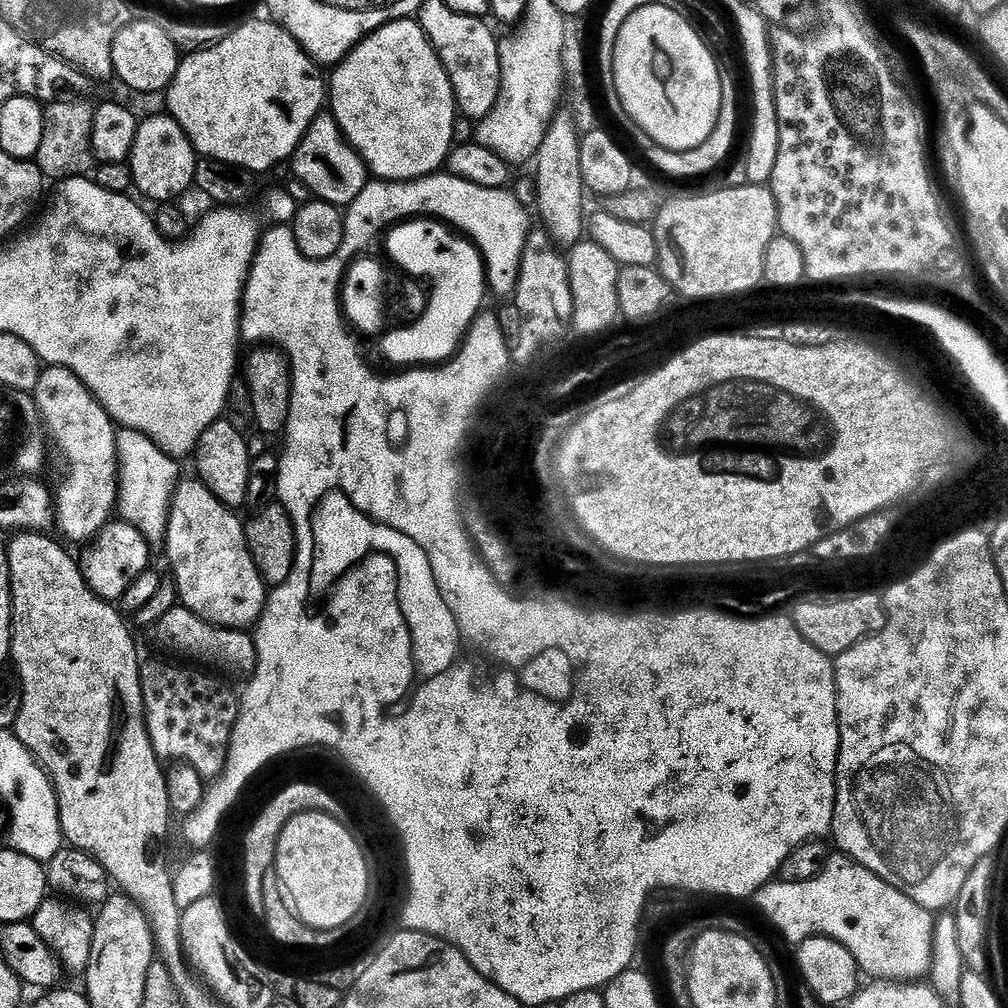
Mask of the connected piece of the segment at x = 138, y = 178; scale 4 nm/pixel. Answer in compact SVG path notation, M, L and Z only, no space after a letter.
M161 114L149 120L141 119L136 126L136 137L130 157L132 182L140 196L159 202L172 202L193 187L198 153L187 134L172 116Z

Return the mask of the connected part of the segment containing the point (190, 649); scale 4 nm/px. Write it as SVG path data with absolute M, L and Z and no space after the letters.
M178 606L170 610L170 614L163 616L162 622L156 624L154 635L166 651L177 652L188 659L185 661L195 662L213 673L237 672L243 678L248 678L256 671L256 642L251 631L219 628L216 624L206 622L189 608Z

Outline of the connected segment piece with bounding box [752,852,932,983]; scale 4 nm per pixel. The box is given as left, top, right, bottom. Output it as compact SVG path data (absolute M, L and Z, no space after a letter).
M833 853L822 874L813 879L800 883L786 883L783 880L766 883L752 900L792 946L798 946L810 937L829 937L846 946L855 958L857 968L873 981L916 982L931 971L932 957L928 954L928 940L924 940L924 908L843 853Z

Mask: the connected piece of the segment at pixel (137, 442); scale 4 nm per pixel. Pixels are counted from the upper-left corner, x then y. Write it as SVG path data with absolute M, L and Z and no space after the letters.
M129 428L117 431L116 449L120 463L119 519L142 533L148 540L149 548L163 549L168 529L168 509L172 507L172 495L182 476L176 465L179 464L177 457L166 455L146 434Z

